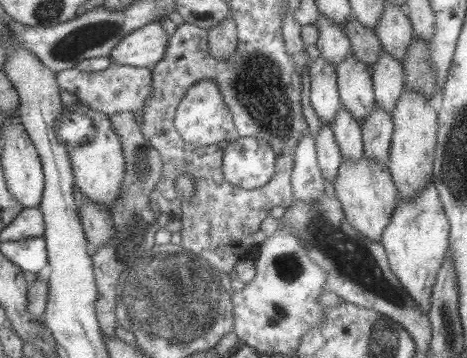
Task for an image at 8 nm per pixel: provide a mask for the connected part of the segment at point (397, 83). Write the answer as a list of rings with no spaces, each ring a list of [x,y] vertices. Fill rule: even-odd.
[[[383,51],[373,66],[372,79],[376,104],[393,117],[393,109],[397,108],[399,97],[405,89],[404,66],[397,57]]]

